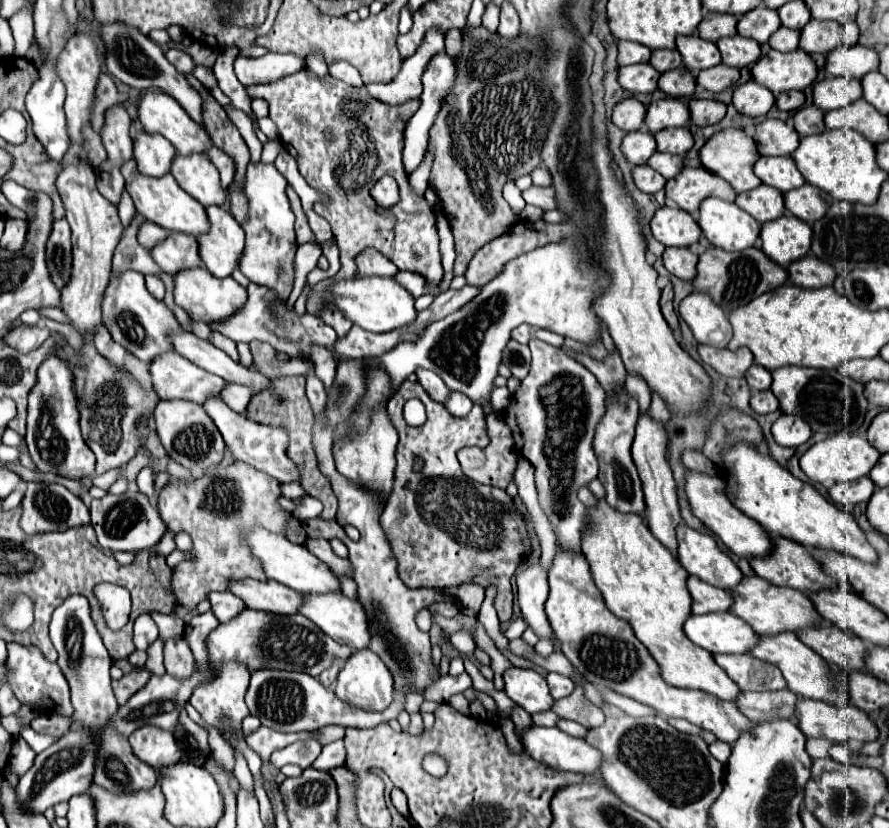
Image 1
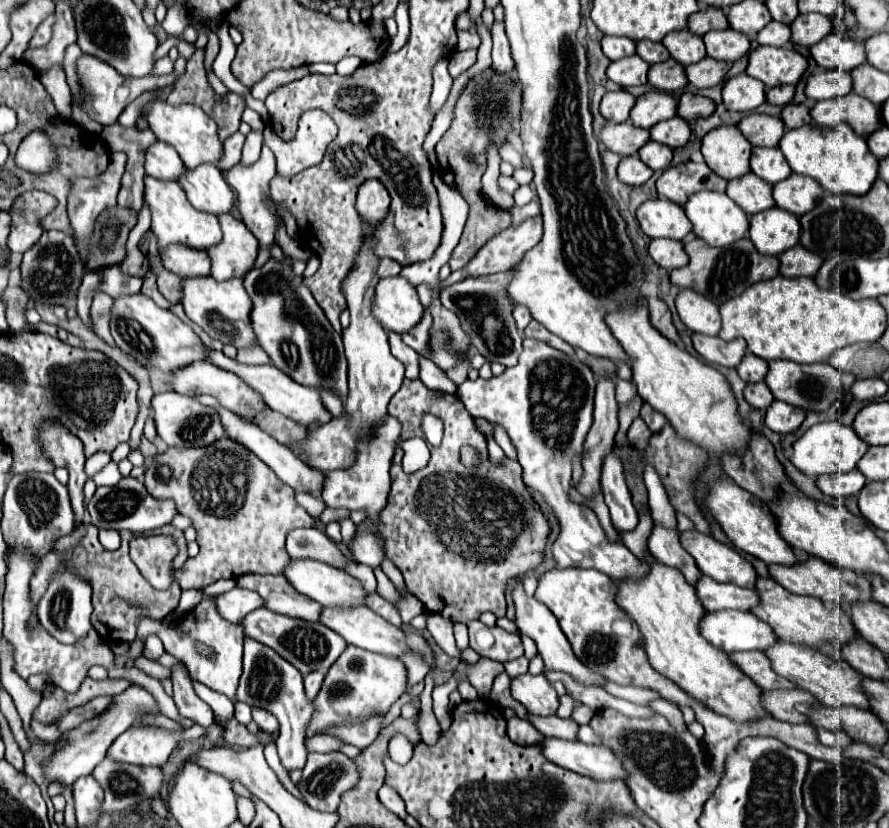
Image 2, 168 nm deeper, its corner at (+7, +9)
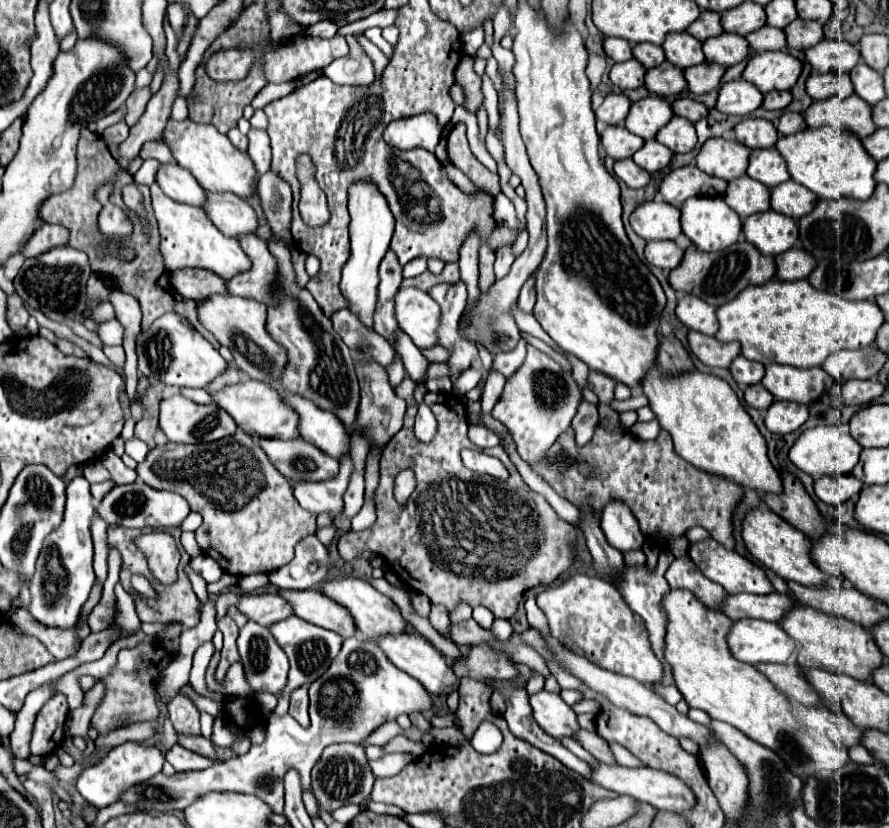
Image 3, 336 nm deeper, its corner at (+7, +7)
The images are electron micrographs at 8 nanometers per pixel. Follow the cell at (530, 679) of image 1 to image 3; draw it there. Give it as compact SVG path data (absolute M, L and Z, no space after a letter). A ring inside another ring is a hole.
M540 690L530 696L530 706L534 708L534 720L540 728L554 738L574 738L580 730L576 712L558 694Z

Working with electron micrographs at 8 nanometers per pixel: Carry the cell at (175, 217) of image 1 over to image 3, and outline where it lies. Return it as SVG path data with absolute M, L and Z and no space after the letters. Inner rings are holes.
M154 182L150 186L152 190L152 208L158 220L160 228L160 250L164 256L164 264L170 270L178 268L204 268L214 274L218 274L224 282L234 278L240 272L250 270L252 262L250 258L242 252L240 244L236 240L226 240L218 228L214 228L212 220L206 216L202 208L194 208L188 204L178 204L172 198L168 198L162 188Z

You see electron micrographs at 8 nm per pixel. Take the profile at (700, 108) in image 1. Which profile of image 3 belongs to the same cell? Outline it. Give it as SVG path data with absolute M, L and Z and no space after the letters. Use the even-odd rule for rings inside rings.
M690 98L674 100L672 110L674 110L676 116L682 116L682 118L686 118L690 122L698 122L700 118L706 118L706 114L708 114L708 108L704 104L696 102L696 100L690 100Z

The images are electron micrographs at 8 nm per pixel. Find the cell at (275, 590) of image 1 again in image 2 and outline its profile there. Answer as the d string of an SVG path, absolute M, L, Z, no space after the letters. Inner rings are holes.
M244 574L236 580L236 586L254 590L262 596L264 606L272 612L286 614L286 616L296 616L302 620L318 620L318 614L322 606L314 602L312 598L306 598L304 594L298 594L286 578L278 576L258 576L258 574Z

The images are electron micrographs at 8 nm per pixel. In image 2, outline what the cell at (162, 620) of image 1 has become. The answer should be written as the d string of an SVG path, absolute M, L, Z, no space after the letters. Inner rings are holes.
M150 634L150 636L146 638L146 642L144 642L144 656L150 658L150 660L154 660L154 658L160 656L162 652L164 652L164 646L162 646L160 638L158 638L156 634Z

